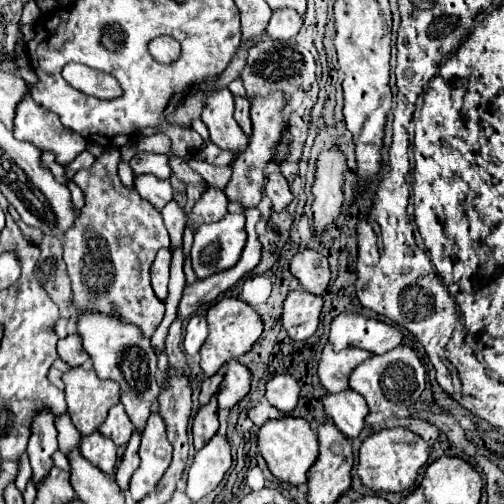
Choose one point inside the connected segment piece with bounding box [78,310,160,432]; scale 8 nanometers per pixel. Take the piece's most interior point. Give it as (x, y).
(120, 351)

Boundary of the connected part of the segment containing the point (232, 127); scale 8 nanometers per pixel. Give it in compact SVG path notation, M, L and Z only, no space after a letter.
M218 88L206 94L204 108L202 108L202 122L210 132L210 140L218 148L238 150L242 152L248 146L248 138L240 132L234 116L234 96L228 88Z

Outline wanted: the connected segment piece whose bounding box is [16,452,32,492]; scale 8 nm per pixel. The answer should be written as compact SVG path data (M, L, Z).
M26 452L20 456L20 464L18 464L18 476L16 476L16 486L24 492L24 488L26 488L26 482L28 482L28 478L32 476L32 470L30 470L30 462L28 462L28 456L26 456Z

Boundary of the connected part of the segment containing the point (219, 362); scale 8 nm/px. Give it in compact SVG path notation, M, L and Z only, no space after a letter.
M226 296L208 310L208 330L210 330L210 334L204 342L204 346L200 348L200 366L206 376L214 376L228 360L250 352L252 344L262 334L262 320L252 306L248 306L246 302L242 302L234 296Z

